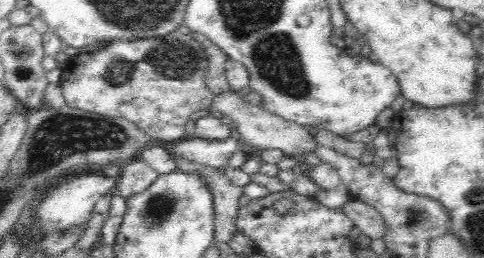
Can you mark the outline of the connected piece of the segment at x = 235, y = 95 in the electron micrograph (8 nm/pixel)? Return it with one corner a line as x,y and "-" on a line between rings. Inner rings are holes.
228,89
213,97
209,109
212,112
220,112
234,121
241,140
246,143
250,152
274,149
280,151
284,156
295,158
299,164
308,156
308,153
315,153
318,144
314,136
310,135
304,127
269,113
267,109
262,109
261,106
244,101
243,93
243,91

